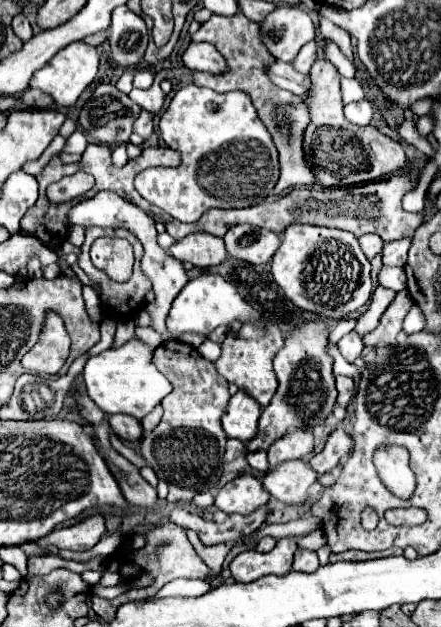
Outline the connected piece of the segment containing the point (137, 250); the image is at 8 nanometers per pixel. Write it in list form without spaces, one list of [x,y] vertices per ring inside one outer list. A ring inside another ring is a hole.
[[[87,227],[87,231],[85,231],[85,243],[81,245],[81,255],[79,255],[79,261],[77,261],[77,263],[79,263],[79,267],[87,273],[87,277],[95,281],[95,285],[99,287],[99,299],[101,299],[103,307],[105,307],[105,309],[111,309],[111,317],[117,317],[117,321],[119,321],[119,319],[133,319],[133,317],[139,313],[141,305],[145,305],[145,295],[151,291],[151,283],[147,281],[147,277],[145,277],[145,275],[141,273],[141,269],[139,269],[141,249],[143,249],[143,247],[141,247],[139,239],[137,239],[133,233],[125,231],[125,229],[101,229],[101,227]],[[103,235],[107,235],[107,237],[125,238],[129,241],[129,243],[131,243],[131,245],[133,245],[135,263],[133,273],[129,281],[125,281],[125,283],[109,281],[105,273],[101,273],[99,269],[95,269],[95,267],[91,265],[91,259],[89,259],[89,247],[93,245],[93,241],[95,241],[97,237],[103,237]]]

